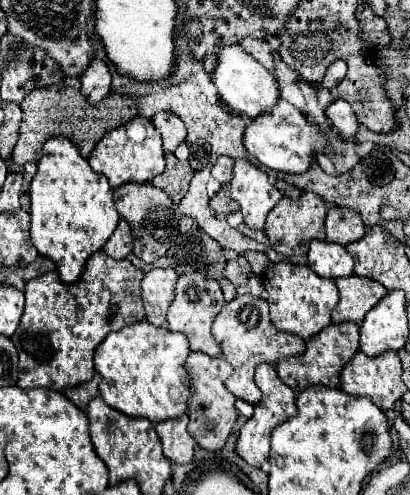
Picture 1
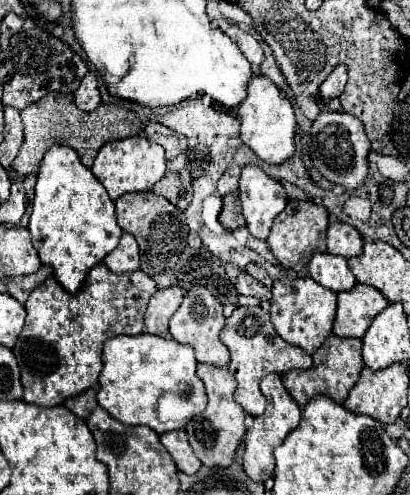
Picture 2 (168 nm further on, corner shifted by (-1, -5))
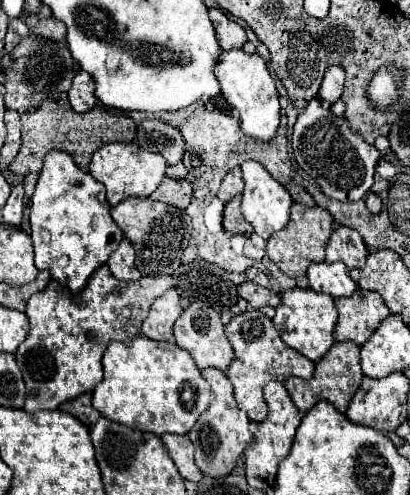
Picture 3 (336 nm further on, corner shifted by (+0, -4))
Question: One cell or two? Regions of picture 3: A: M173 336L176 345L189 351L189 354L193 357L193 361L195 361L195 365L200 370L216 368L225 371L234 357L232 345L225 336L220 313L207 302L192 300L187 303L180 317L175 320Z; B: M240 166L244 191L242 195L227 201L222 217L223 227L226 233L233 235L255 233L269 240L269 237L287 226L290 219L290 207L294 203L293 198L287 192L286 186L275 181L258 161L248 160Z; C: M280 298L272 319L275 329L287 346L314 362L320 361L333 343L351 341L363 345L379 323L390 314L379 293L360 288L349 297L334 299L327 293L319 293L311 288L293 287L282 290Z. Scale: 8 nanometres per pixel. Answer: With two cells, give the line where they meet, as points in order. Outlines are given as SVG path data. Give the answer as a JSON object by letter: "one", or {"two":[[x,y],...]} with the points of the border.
{"A":"one","B":{"two":[[242,195],[239,209],[254,232]]},"C":{"two":[[334,299],[333,303],[337,312],[337,319],[333,327],[332,336],[335,342]]}}

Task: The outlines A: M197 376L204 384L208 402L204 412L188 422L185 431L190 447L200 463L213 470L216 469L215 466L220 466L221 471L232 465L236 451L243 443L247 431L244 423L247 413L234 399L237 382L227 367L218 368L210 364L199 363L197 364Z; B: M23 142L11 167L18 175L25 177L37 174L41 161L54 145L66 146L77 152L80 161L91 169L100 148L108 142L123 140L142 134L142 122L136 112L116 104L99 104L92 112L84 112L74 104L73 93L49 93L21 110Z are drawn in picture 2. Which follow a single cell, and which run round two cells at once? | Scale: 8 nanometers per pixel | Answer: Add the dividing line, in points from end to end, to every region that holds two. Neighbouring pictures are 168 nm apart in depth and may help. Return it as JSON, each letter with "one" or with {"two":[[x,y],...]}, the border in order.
{"A":"one","B":"one"}

